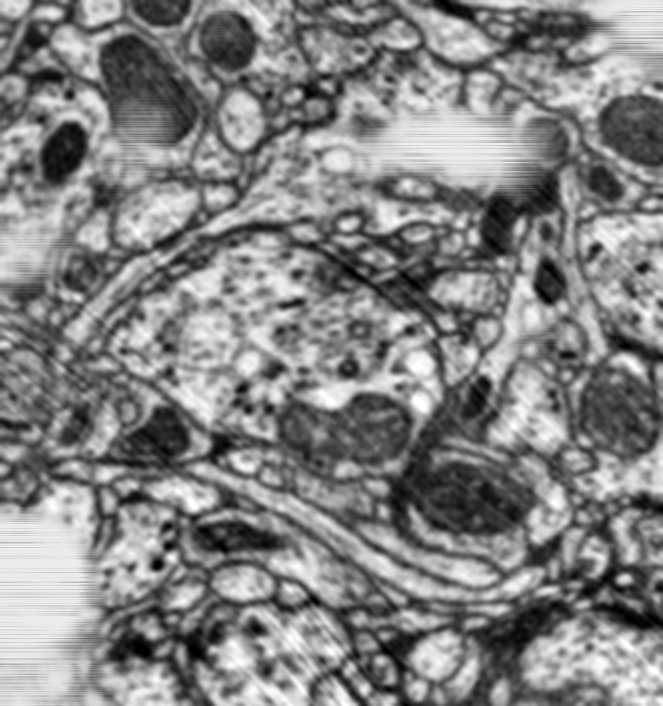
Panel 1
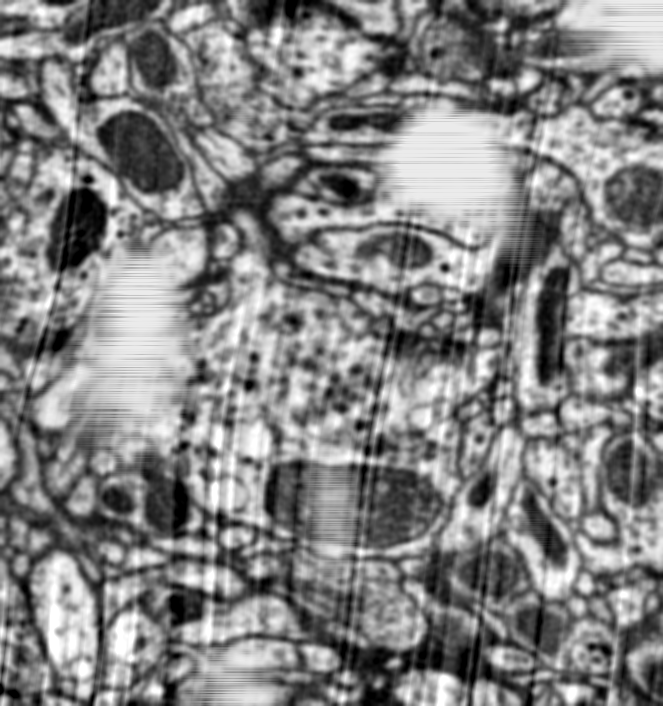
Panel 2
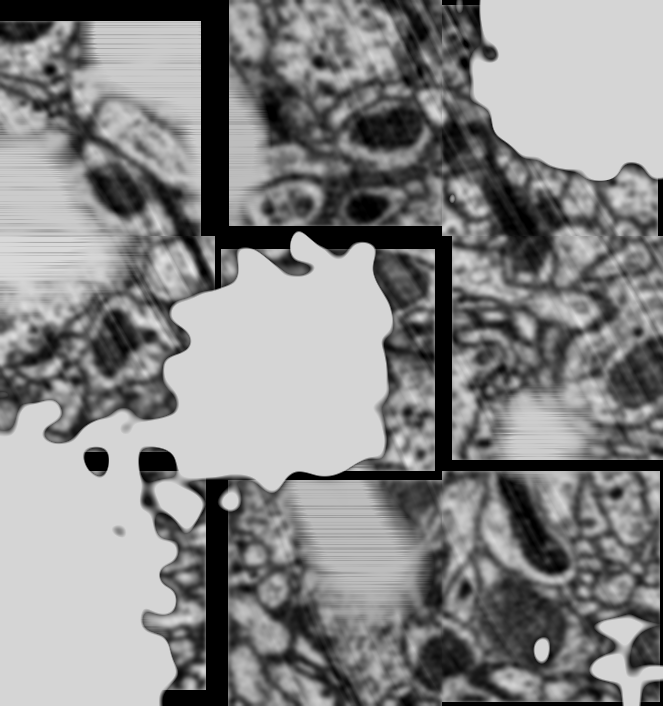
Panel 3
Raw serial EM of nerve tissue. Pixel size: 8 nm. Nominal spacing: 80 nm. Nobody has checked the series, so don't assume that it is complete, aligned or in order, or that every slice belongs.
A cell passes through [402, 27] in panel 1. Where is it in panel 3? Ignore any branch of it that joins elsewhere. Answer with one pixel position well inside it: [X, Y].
[440, 105]

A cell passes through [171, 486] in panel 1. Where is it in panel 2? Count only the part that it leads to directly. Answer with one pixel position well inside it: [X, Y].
[210, 578]

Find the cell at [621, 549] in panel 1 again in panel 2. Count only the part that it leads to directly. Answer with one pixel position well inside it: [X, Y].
[628, 602]

